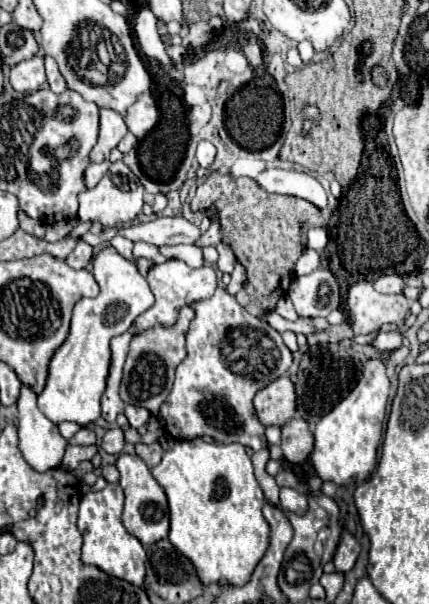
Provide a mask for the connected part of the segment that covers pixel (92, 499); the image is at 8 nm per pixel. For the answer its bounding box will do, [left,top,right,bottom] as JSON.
[78,483,146,585]

